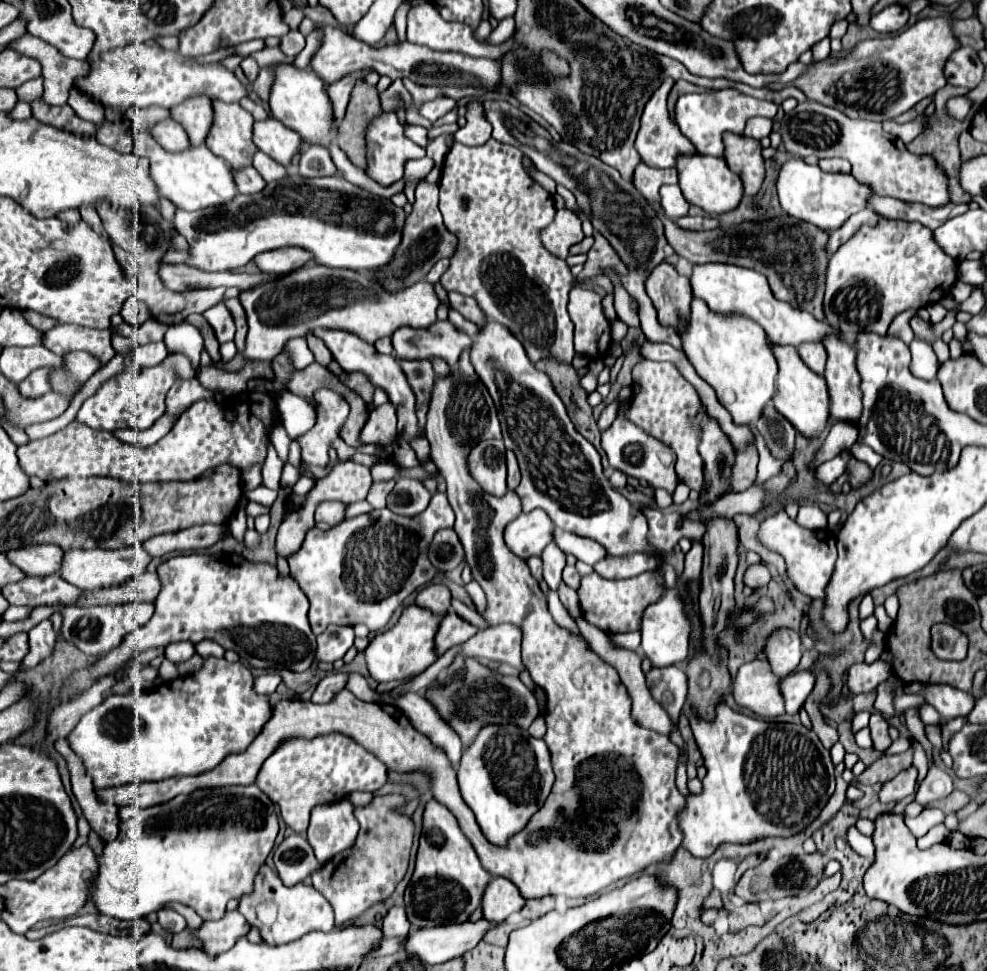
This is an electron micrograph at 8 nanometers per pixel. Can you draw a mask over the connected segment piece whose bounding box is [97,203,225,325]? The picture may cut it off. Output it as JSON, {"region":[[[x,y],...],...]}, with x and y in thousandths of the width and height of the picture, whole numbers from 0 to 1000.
{"region":[[[100,209],[100,223],[104,228],[104,236],[106,240],[112,244],[114,256],[117,256],[117,265],[121,269],[121,273],[129,279],[129,283],[139,287],[139,300],[137,304],[149,312],[153,324],[167,333],[167,335],[177,335],[187,331],[189,324],[194,322],[206,322],[212,316],[220,314],[226,308],[228,296],[222,298],[194,298],[194,300],[173,300],[165,294],[165,289],[159,283],[159,275],[163,271],[163,265],[167,263],[167,258],[173,254],[175,246],[173,246],[173,236],[175,230],[165,226],[165,221],[161,221],[161,215],[151,211],[151,213],[135,213],[135,215],[112,215],[110,209]]]}

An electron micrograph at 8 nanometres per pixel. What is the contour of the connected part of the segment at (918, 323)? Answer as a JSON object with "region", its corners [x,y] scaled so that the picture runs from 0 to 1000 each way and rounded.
{"region":[[[925,324],[925,326],[923,326],[923,331],[921,331],[921,335],[923,335],[923,339],[927,341],[927,345],[929,345],[929,347],[933,347],[935,351],[941,351],[941,353],[945,353],[945,351],[947,351],[947,347],[945,347],[945,343],[943,343],[943,339],[941,339],[941,333],[939,333],[939,331],[935,331],[933,326]]]}

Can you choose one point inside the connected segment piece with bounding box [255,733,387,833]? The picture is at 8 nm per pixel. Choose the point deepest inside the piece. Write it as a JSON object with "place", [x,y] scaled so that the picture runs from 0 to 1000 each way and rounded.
{"place":[304,798]}

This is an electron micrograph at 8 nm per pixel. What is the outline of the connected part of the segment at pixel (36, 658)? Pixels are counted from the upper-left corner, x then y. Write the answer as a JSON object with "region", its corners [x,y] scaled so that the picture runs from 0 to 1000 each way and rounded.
{"region":[[[42,640],[40,644],[35,644],[31,650],[29,650],[29,673],[27,677],[23,679],[23,689],[31,689],[35,685],[40,685],[46,677],[52,675],[54,666],[56,666],[56,658],[58,658],[58,652],[52,644],[52,640]]]}

